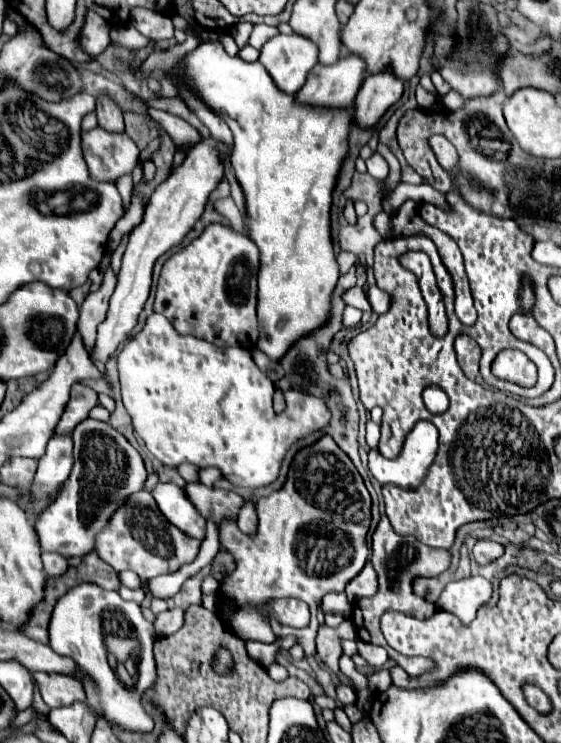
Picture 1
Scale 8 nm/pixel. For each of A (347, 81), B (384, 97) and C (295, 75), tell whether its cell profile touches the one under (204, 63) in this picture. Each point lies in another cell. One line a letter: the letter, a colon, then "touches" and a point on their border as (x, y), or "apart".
A: touches (320, 105)
B: touches (352, 115)
C: touches (274, 80)

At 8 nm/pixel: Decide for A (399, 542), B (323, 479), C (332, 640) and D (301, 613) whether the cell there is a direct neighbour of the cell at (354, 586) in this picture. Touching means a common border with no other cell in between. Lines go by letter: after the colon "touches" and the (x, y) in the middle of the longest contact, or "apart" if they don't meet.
A: touches (376, 583)
B: touches (356, 576)
C: apart
D: apart

